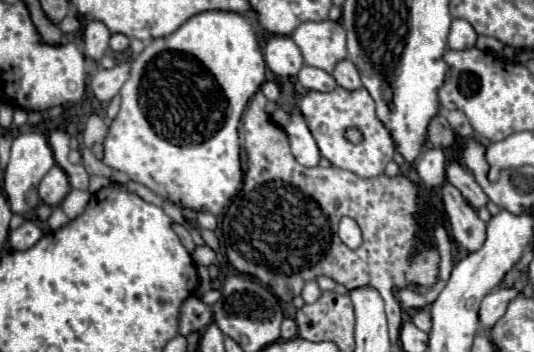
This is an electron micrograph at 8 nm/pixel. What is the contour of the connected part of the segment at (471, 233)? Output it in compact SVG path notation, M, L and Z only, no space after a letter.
M445 181L441 185L441 197L443 205L451 223L451 235L453 239L465 247L467 251L477 251L485 243L485 223L479 219L477 211L469 207L469 203L463 199L461 191Z

